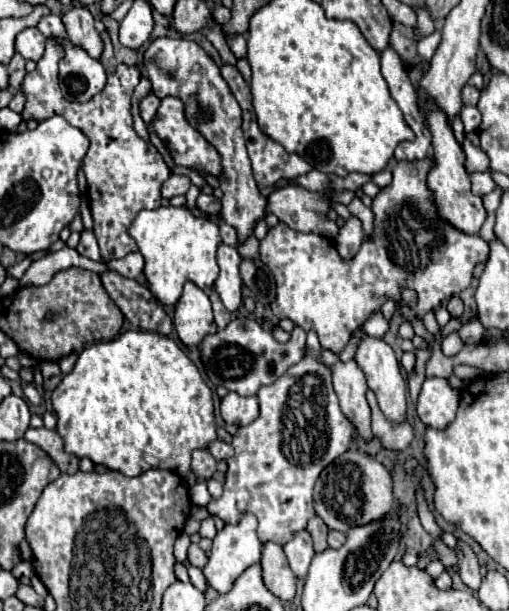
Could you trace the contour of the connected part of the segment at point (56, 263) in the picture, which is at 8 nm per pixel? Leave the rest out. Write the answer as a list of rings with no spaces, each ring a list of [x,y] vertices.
[[[62,247],[60,251],[48,253],[48,255],[40,257],[38,261],[32,261],[28,271],[20,279],[20,287],[28,287],[28,285],[42,287],[54,277],[54,273],[64,271],[68,267],[82,267],[82,269],[88,269],[94,273],[104,273],[108,269],[106,263],[96,263],[88,257],[82,257],[76,249]]]

